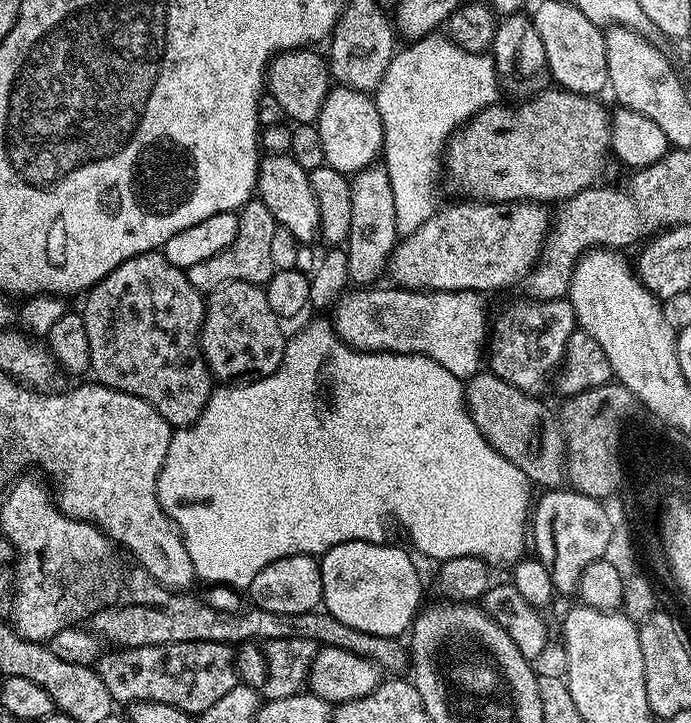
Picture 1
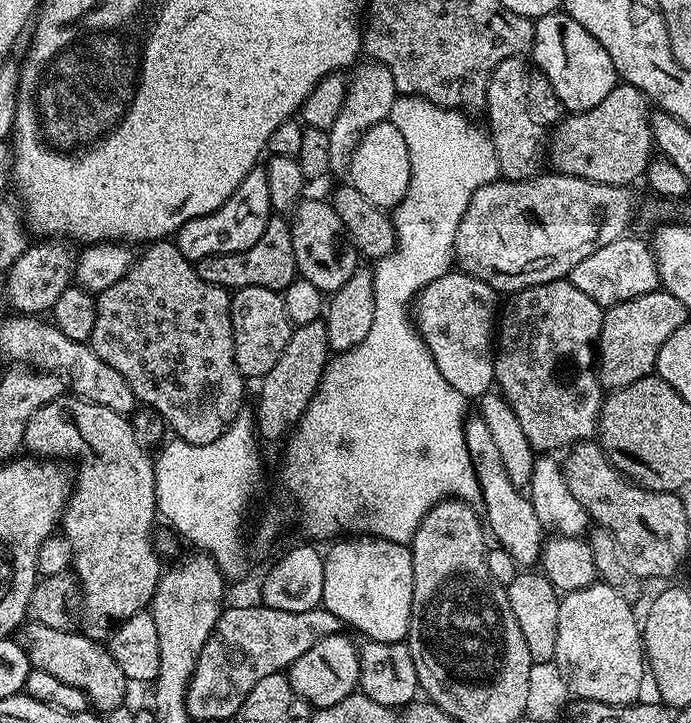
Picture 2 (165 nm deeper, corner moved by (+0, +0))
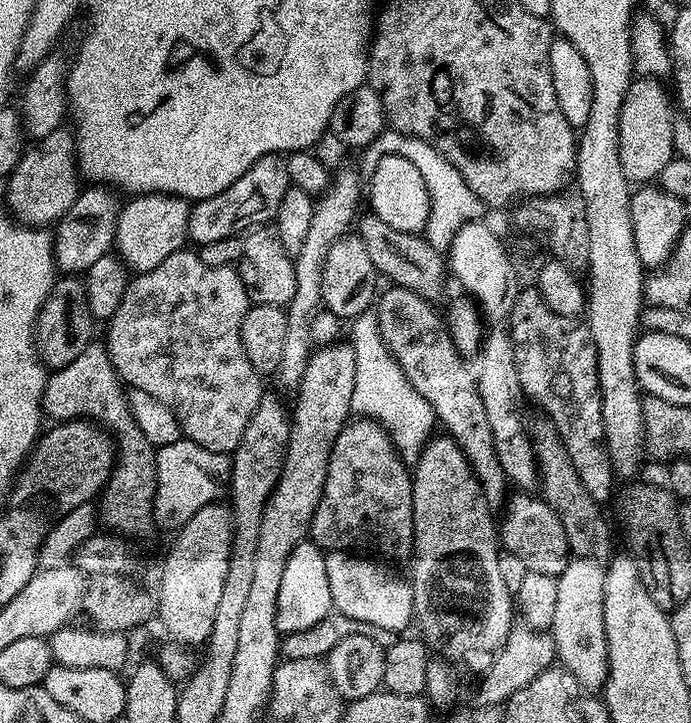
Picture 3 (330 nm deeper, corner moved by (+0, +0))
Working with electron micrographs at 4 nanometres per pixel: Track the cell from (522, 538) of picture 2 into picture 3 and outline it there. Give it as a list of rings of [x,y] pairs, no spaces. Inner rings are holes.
[[[388,286],[385,289],[385,292],[383,289],[379,293],[378,299],[375,301],[374,311],[380,333],[390,354],[398,362],[402,374],[406,374],[410,386],[414,386],[414,390],[418,390],[418,394],[422,394],[422,398],[426,398],[426,402],[430,402],[439,427],[455,440],[457,446],[462,450],[462,454],[466,454],[466,458],[482,486],[482,494],[486,498],[489,508],[499,509],[509,495],[510,485],[502,466],[498,464],[498,454],[494,450],[494,434],[490,434],[490,422],[486,418],[486,406],[482,406],[482,394],[478,394],[475,371],[470,364],[468,368],[469,361],[455,348],[448,333],[447,323],[442,319],[441,313],[439,316],[432,309],[435,307],[429,301],[423,300],[418,294],[405,288]]]

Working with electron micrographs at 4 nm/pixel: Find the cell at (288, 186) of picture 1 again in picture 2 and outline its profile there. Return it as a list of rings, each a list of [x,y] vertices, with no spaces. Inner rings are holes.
[[[301,199],[290,216],[296,271],[299,279],[318,286],[322,293],[331,294],[346,286],[346,282],[350,282],[350,274],[354,274],[358,267],[358,253],[352,239],[348,237],[348,232],[342,226],[342,218],[338,218],[331,203],[327,199],[308,199]]]

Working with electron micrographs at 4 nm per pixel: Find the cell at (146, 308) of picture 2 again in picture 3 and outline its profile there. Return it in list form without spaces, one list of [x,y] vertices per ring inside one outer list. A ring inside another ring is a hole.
[[[188,251],[170,254],[154,270],[129,279],[118,310],[106,322],[106,347],[114,370],[128,388],[143,390],[170,406],[183,439],[193,440],[206,450],[231,454],[242,442],[242,434],[246,434],[246,426],[262,398],[261,373],[250,366],[250,358],[242,350],[242,318],[246,318],[250,301],[242,278],[231,264],[206,266],[200,255]]]

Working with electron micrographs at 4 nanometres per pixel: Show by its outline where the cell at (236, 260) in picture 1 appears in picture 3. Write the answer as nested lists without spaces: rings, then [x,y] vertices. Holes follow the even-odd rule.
[[[257,226],[230,238],[222,238],[222,242],[199,245],[198,255],[202,262],[206,262],[206,266],[231,264],[242,278],[244,289],[252,304],[284,308],[290,298],[294,298],[294,260],[271,227]]]

